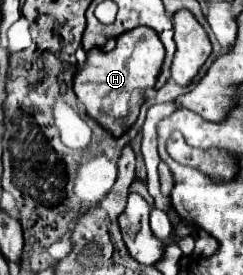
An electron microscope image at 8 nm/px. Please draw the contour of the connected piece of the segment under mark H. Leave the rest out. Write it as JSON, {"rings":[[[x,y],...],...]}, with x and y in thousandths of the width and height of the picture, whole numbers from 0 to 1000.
{"rings":[[[556,98],[473,135],[465,185],[383,171],[358,193],[350,236],[325,236],[300,265],[300,331],[366,425],[465,491],[490,491],[556,447],[572,389],[597,367],[597,324],[638,309],[671,207],[679,178],[654,127],[621,98]]]}

